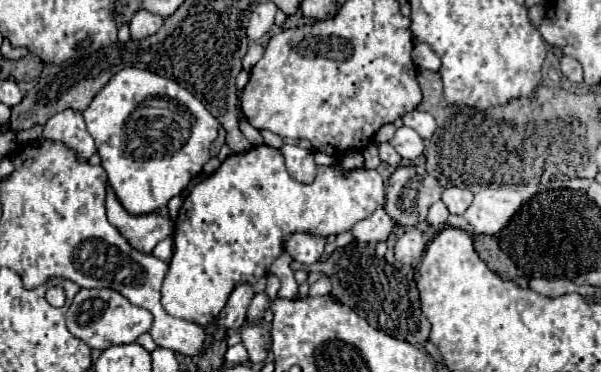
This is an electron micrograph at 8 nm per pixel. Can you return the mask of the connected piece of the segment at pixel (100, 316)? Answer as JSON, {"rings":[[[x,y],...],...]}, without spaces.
{"rings":[[[102,288],[102,290],[80,290],[66,312],[68,330],[94,350],[106,350],[118,344],[132,344],[136,338],[150,330],[152,314],[144,308],[130,304],[120,292]]]}

